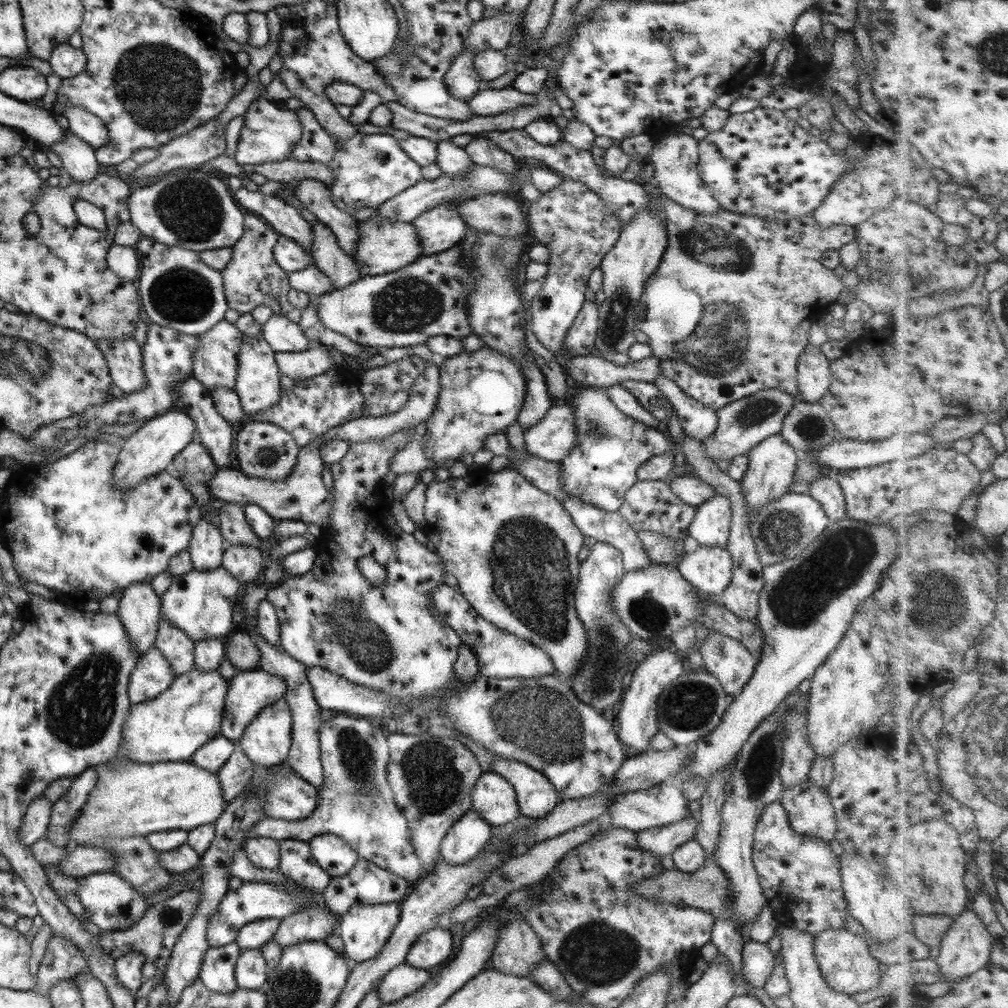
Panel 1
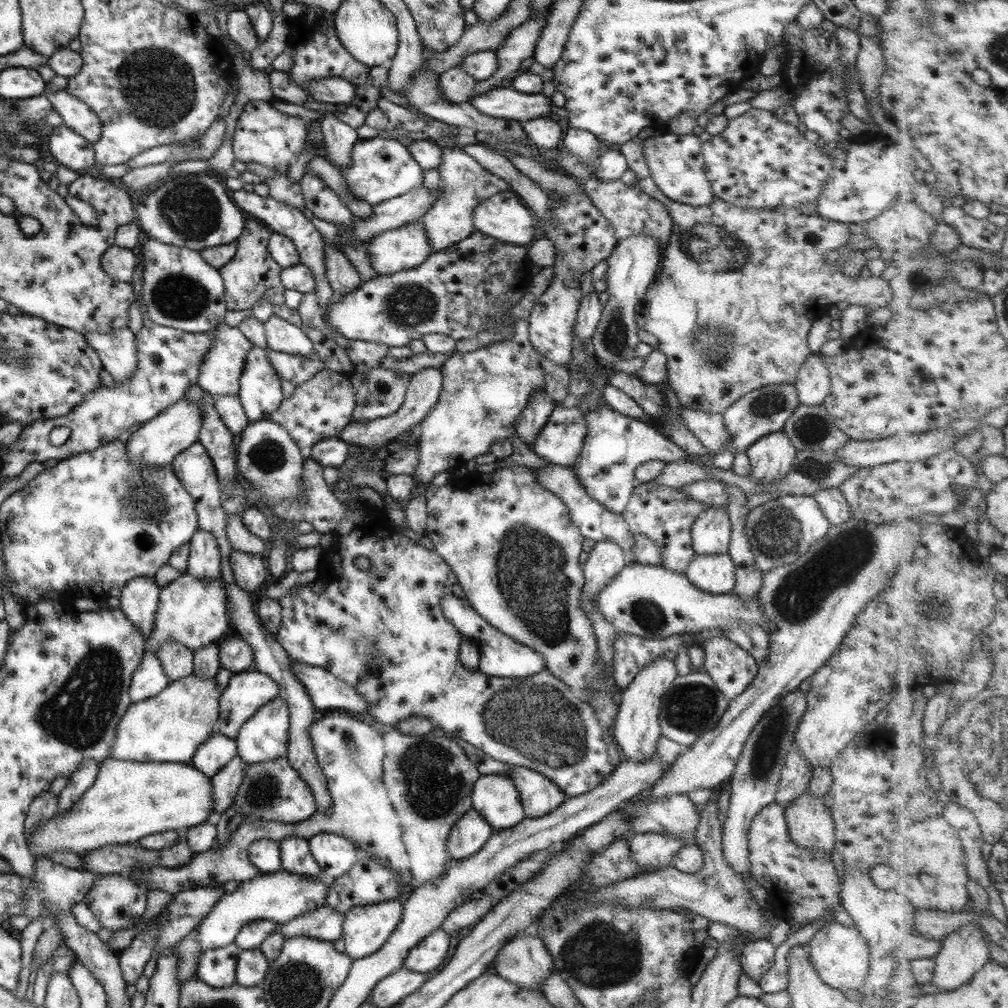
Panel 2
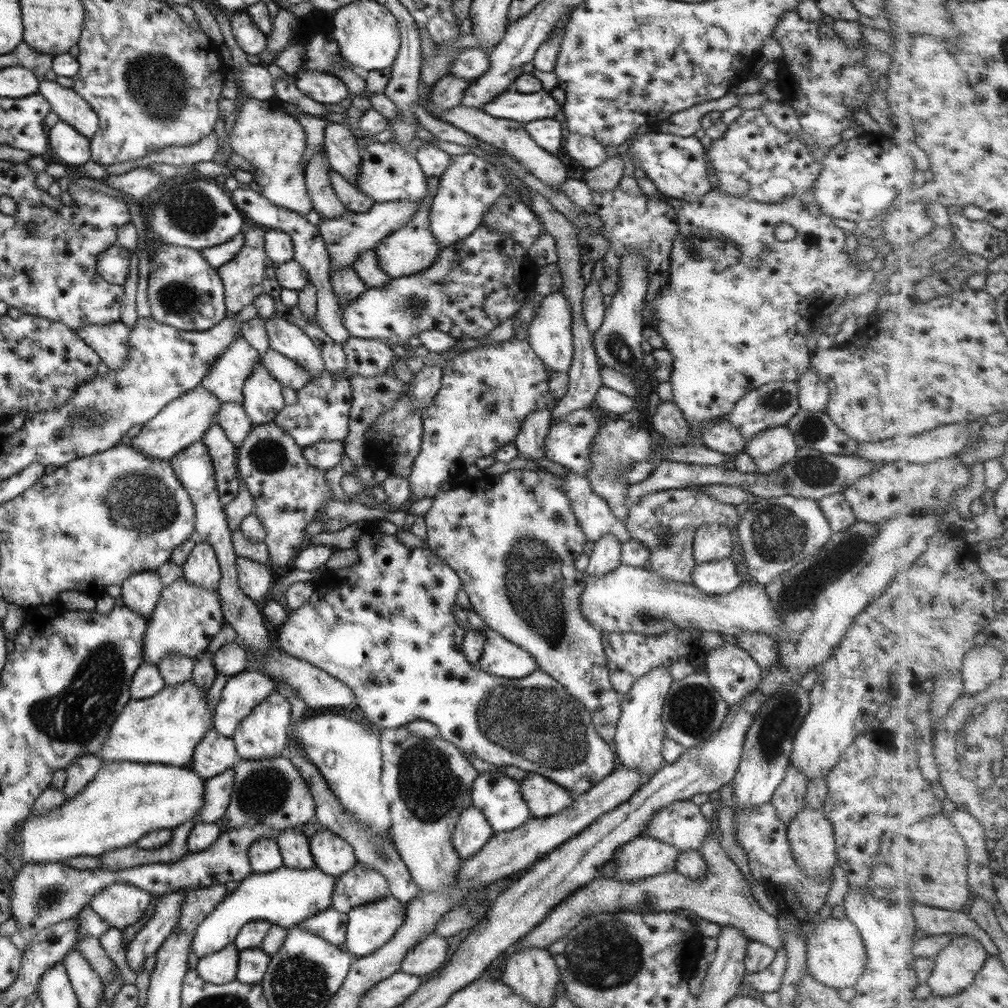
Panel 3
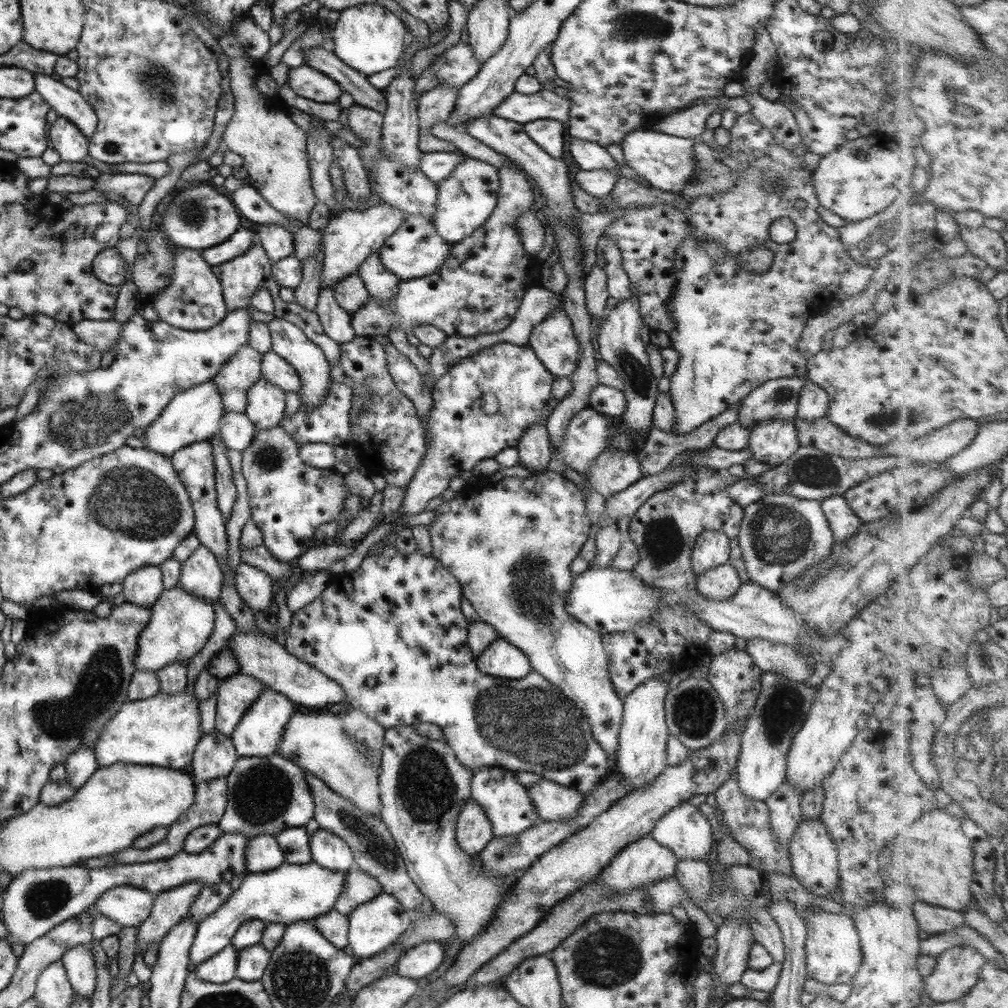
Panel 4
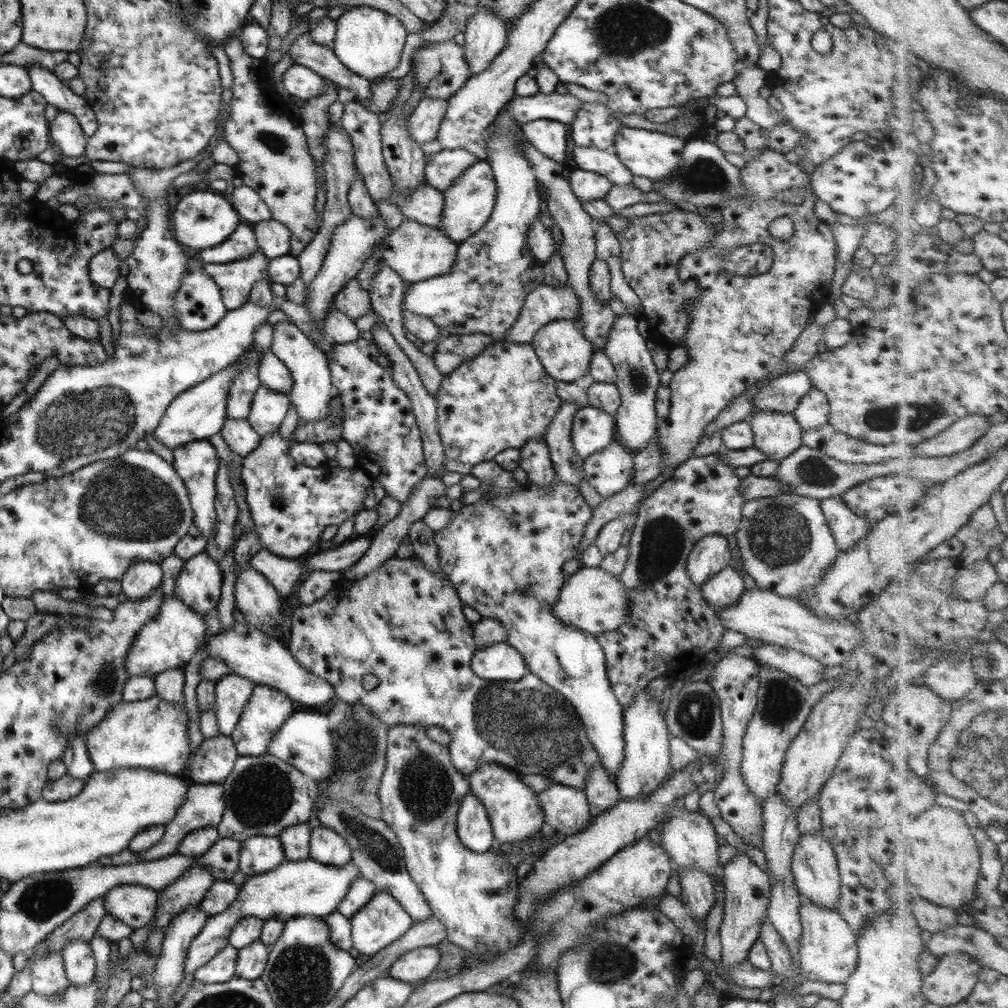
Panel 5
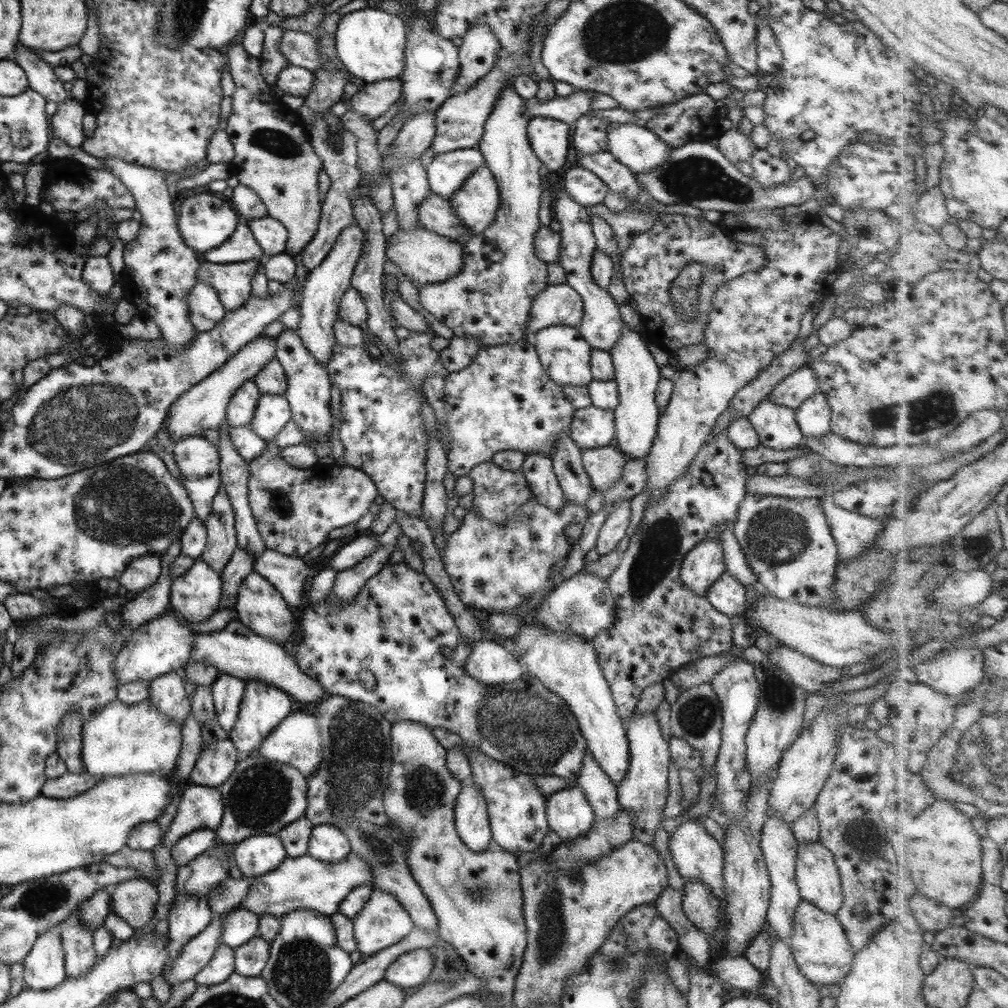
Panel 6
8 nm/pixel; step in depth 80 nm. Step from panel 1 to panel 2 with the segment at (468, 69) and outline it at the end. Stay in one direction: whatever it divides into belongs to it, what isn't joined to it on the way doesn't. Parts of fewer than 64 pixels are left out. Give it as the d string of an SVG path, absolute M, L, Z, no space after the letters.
M458 64L458 66L441 73L437 83L440 95L445 102L459 104L469 100L468 96L478 82L465 74L465 71Z

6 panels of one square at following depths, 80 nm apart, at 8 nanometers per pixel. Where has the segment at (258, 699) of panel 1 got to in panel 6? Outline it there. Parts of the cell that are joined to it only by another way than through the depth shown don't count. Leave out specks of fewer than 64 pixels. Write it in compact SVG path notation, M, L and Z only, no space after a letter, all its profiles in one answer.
M219 673L210 686L216 723L228 733L237 718L244 681Z

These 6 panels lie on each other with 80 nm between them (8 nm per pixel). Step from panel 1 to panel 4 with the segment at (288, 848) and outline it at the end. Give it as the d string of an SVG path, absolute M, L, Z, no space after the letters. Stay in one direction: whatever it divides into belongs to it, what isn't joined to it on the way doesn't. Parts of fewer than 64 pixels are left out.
M303 827L287 828L275 836L284 862L289 864L309 864L309 836Z

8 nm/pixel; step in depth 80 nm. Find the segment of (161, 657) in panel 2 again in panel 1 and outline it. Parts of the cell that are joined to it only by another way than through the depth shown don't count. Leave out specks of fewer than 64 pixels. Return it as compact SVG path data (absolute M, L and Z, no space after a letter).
M160 620L157 625L156 639L152 646L161 652L173 676L181 676L194 668L194 643L182 630L171 626L166 620Z

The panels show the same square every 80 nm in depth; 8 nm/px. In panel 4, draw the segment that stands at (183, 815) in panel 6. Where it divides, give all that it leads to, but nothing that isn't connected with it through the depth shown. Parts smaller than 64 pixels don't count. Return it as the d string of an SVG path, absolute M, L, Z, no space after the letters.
M217 778L215 780L207 780L201 783L196 783L195 794L193 794L193 804L190 805L182 815L179 815L178 820L175 820L171 826L167 827L167 835L163 838L163 842L157 845L150 846L146 849L135 850L132 846L120 850L117 854L111 855L117 865L160 861L181 851L182 842L187 834L195 828L202 825L218 825L221 815L224 813L225 805L227 804L227 782L225 778Z

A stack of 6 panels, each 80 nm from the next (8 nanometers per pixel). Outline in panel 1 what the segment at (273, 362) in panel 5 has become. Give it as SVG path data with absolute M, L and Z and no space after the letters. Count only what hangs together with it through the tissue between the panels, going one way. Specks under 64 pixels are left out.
M315 346L303 352L283 352L273 354L277 368L282 376L291 380L305 380L323 374L331 367L327 348Z

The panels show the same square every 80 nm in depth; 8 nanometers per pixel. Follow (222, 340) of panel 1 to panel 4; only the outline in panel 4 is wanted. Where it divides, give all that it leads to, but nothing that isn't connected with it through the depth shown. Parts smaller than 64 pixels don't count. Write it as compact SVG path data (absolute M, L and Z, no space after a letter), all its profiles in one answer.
M248 345L239 347L212 378L220 392L225 411L242 414L245 411L246 392L260 379L261 354Z

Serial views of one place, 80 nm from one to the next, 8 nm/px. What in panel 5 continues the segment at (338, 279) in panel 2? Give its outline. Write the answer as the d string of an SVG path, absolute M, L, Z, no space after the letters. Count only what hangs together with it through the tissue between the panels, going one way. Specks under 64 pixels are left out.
M355 280L347 282L347 285L341 288L341 291L333 298L332 304L339 313L353 322L361 319L361 316L371 310L368 294L359 287L359 282Z

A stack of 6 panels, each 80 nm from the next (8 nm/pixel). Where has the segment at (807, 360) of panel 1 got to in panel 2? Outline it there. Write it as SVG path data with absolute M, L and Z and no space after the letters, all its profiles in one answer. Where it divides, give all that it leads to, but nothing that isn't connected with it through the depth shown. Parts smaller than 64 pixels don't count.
M811 354L799 367L793 386L803 406L819 406L828 395L830 382L818 354Z

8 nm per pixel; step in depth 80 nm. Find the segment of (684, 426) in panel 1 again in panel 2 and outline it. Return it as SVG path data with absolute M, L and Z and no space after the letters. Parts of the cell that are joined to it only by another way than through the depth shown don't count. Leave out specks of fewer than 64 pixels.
M681 406L680 410L681 424L685 424L707 452L714 454L724 450L730 435L725 432L721 414L699 412L686 406Z

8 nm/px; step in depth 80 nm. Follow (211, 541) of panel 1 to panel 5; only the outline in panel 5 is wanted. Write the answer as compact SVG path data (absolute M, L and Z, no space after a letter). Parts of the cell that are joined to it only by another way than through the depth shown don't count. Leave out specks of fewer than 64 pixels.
M199 552L184 562L171 593L189 610L207 614L218 603L221 585L222 574L218 564L211 561L205 552Z

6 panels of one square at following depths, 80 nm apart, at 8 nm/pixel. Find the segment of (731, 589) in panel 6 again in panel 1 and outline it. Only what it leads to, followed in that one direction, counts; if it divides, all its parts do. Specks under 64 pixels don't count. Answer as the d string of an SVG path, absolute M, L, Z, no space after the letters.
M697 546L674 569L699 593L714 597L730 585L732 577L730 554L718 546Z

